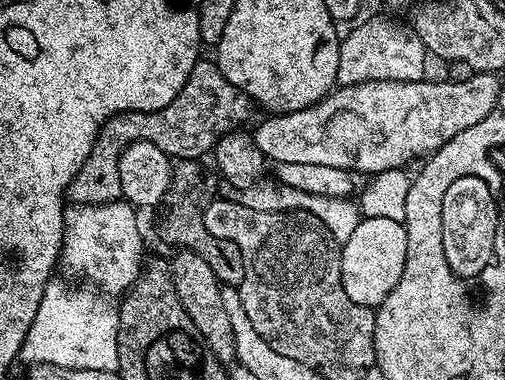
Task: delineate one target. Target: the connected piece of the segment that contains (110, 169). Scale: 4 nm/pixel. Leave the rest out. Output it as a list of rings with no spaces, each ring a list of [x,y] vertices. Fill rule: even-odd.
[[[198,60],[191,71],[183,91],[159,111],[144,113],[116,113],[99,131],[87,163],[79,167],[79,175],[71,179],[68,200],[75,205],[102,205],[121,200],[119,187],[119,155],[136,140],[156,141],[161,148],[168,149],[172,157],[183,161],[201,159],[216,145],[218,137],[230,127],[237,127],[240,121],[248,119],[255,112],[252,99],[239,87],[235,87],[219,71],[212,60]]]

